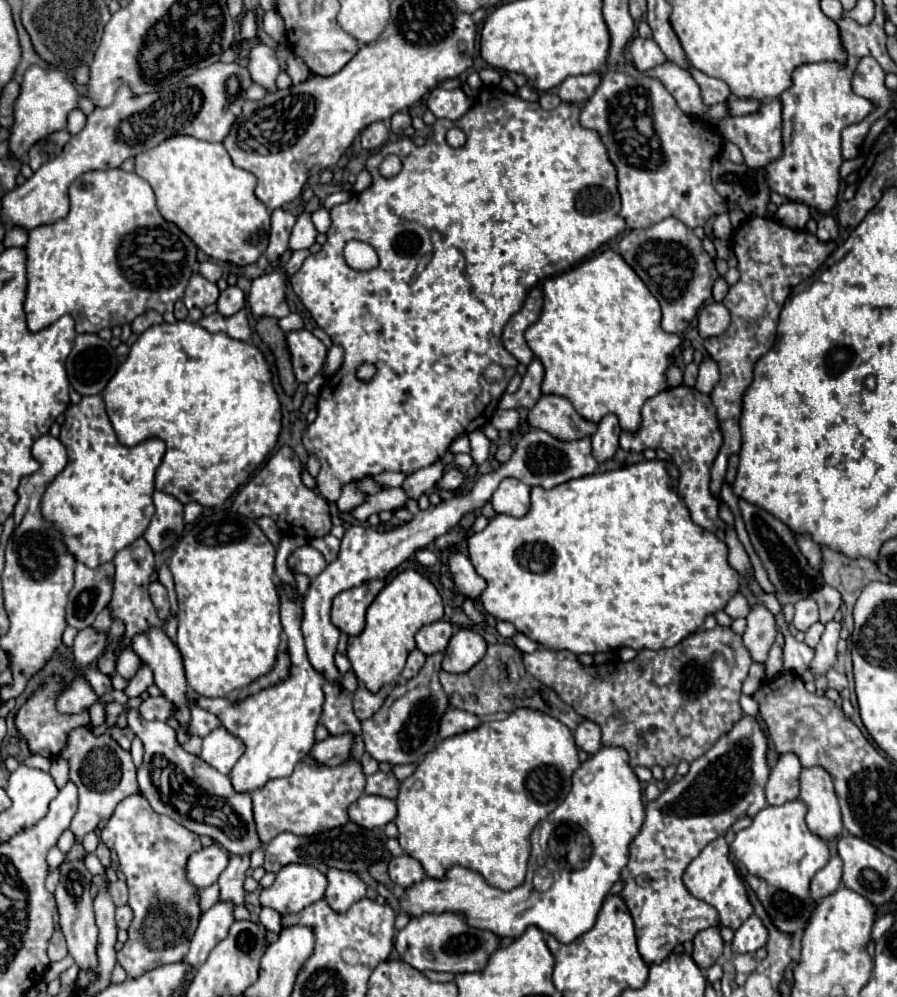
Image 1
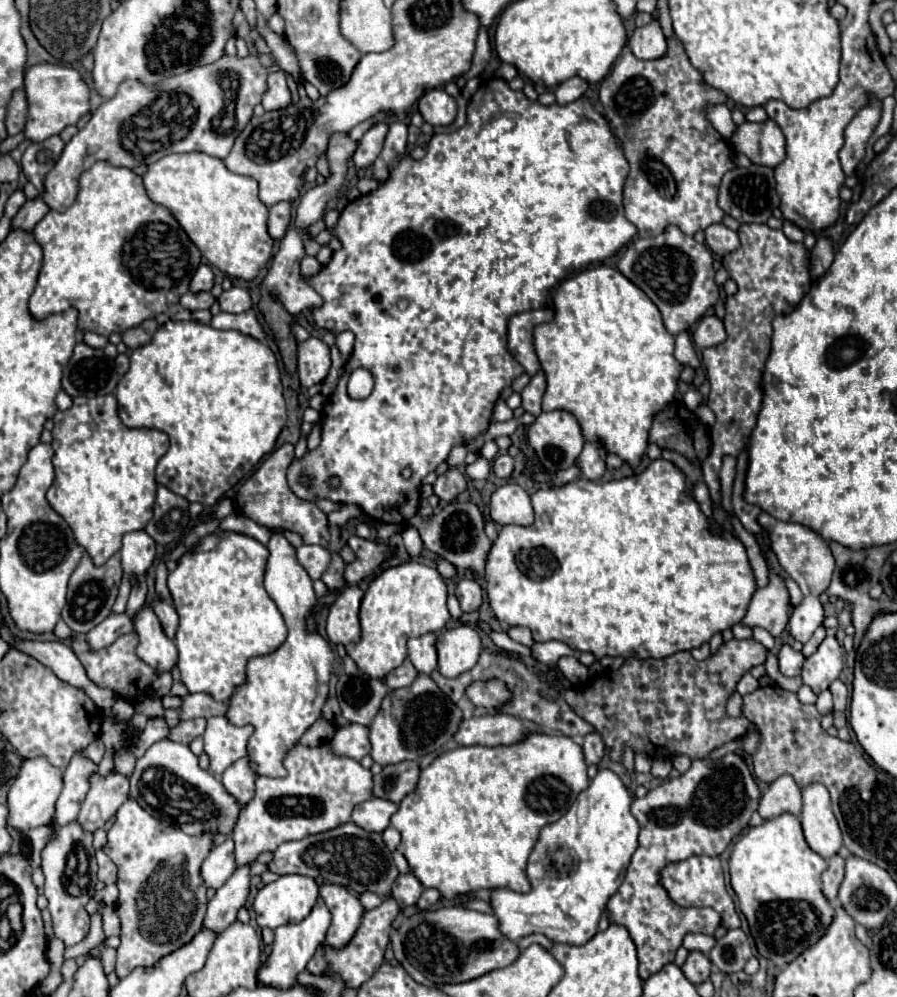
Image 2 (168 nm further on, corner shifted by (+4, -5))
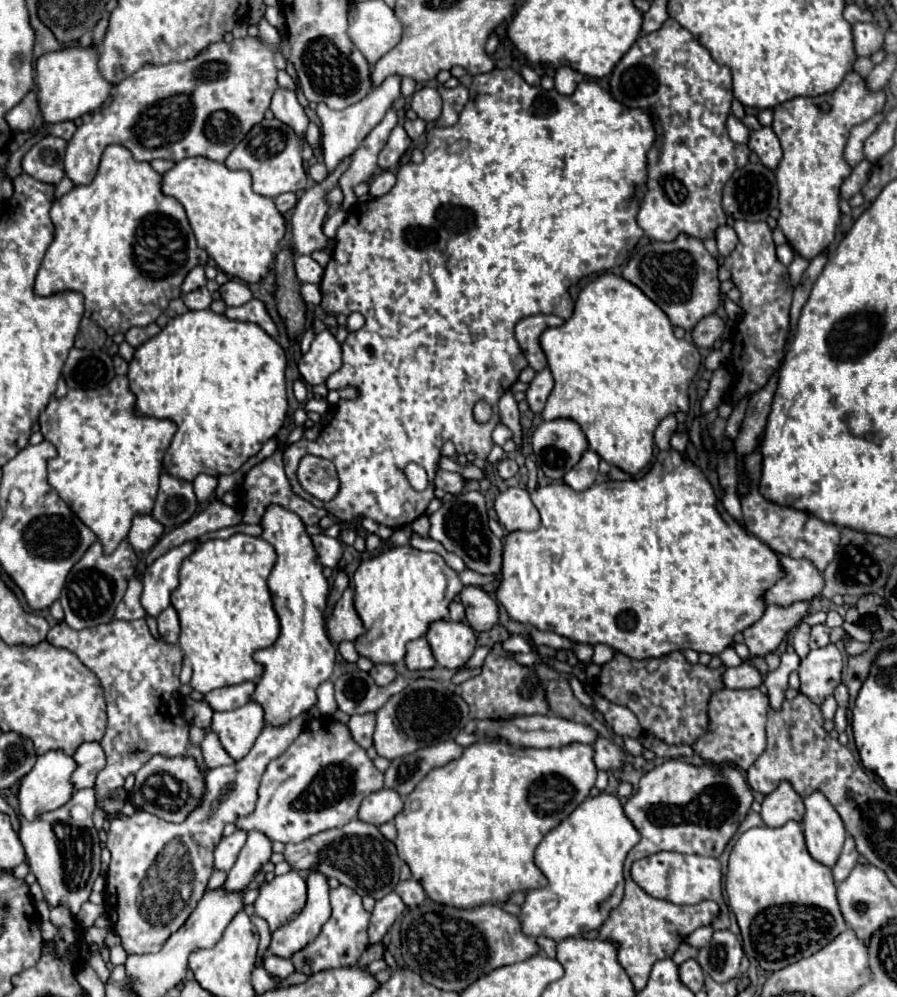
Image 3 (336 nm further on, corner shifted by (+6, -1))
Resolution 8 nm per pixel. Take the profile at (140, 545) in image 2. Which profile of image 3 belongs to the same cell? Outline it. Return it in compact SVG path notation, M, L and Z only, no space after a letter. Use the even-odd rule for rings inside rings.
M137 515L133 519L127 541L135 553L145 553L161 539L161 535L163 535L163 527L151 515Z

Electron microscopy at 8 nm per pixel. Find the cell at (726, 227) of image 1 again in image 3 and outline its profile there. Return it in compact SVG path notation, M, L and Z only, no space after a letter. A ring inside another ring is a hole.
M721 225L715 229L715 241L717 241L719 255L727 257L733 251L733 247L737 245L737 233L729 225Z

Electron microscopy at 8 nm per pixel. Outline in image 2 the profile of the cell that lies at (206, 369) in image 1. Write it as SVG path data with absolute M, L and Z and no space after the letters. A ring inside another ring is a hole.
M167 321L165 325L161 325L157 329L157 333L153 335L153 341L137 347L131 353L131 367L129 371L123 375L121 383L117 385L117 401L119 401L119 417L127 427L149 427L149 429L159 429L165 431L171 439L169 451L159 459L157 463L157 483L165 485L167 489L171 489L173 493L185 497L187 501L199 501L203 507L213 507L213 503L217 505L219 499L225 495L225 491L229 491L231 487L235 487L239 481L247 479L255 465L259 465L259 461L273 451L275 441L281 433L281 429L285 427L287 421L287 409L285 409L285 399L283 399L283 385L281 385L281 375L279 375L279 367L277 367L277 357L273 355L273 351L257 341L251 339L251 335L243 335L239 331L219 331L213 329L211 325L199 323L199 321Z

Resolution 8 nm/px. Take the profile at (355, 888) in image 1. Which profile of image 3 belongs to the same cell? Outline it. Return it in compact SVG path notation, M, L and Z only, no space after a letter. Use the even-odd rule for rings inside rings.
M339 885L337 889L331 889L331 919L323 925L319 937L305 947L305 951L299 951L293 955L293 965L297 971L303 971L307 975L313 975L323 969L339 969L339 967L349 967L353 965L359 955L367 949L367 923L369 923L369 913L361 905L361 897L345 885Z

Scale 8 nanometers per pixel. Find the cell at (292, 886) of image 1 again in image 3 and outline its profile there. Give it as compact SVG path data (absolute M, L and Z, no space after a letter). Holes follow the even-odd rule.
M297 871L275 877L261 885L255 899L255 915L263 917L271 931L285 925L289 919L301 913L307 901L307 883Z

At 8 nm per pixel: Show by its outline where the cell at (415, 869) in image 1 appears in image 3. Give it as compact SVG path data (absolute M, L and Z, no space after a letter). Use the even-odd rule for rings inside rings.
M407 879L407 881L399 881L397 885L395 885L395 893L405 901L405 905L409 905L409 907L417 907L417 905L421 905L423 901L425 901L425 891L423 891L423 887L415 881L415 879Z

